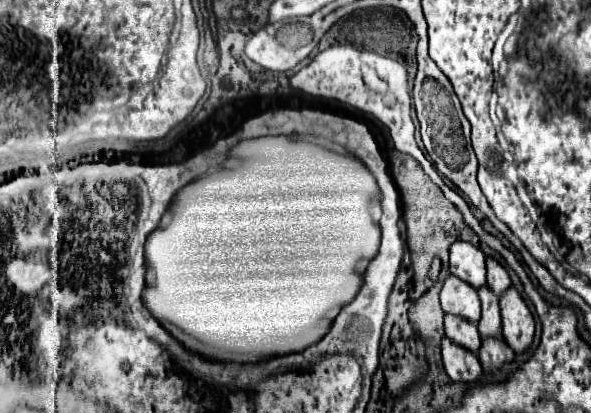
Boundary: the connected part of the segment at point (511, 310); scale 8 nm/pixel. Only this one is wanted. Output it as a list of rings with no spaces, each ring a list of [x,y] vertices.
[[[511,285],[503,295],[501,295],[501,319],[503,319],[503,337],[509,341],[509,347],[515,353],[525,351],[535,333],[535,321],[525,305],[523,297],[517,293],[517,289]]]

